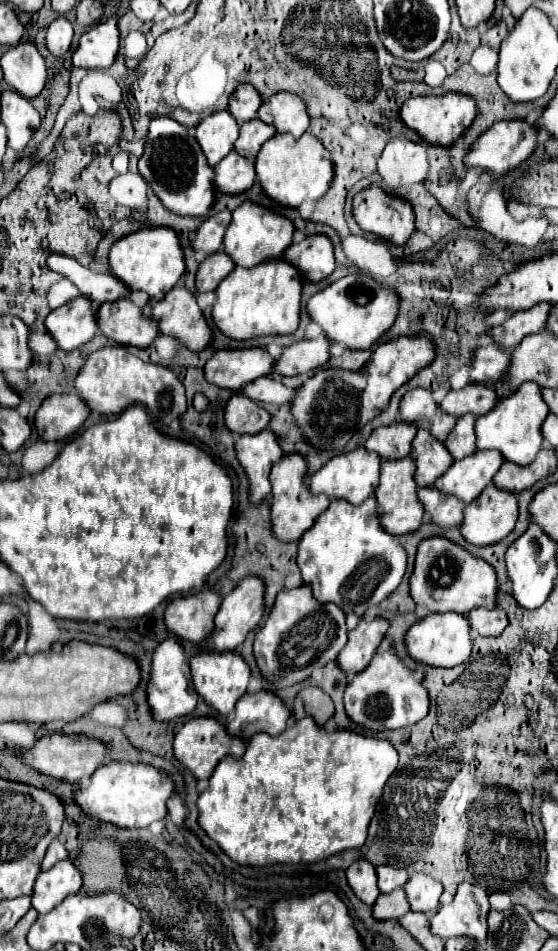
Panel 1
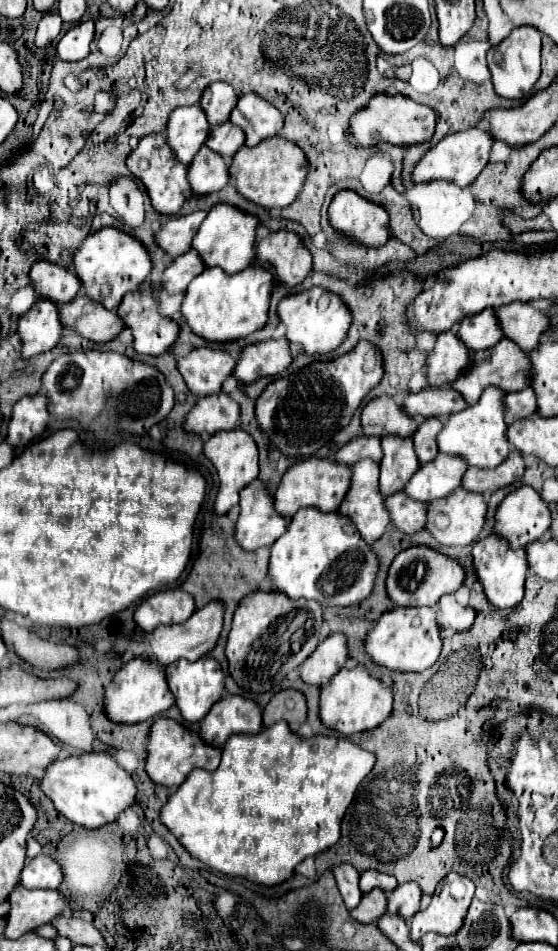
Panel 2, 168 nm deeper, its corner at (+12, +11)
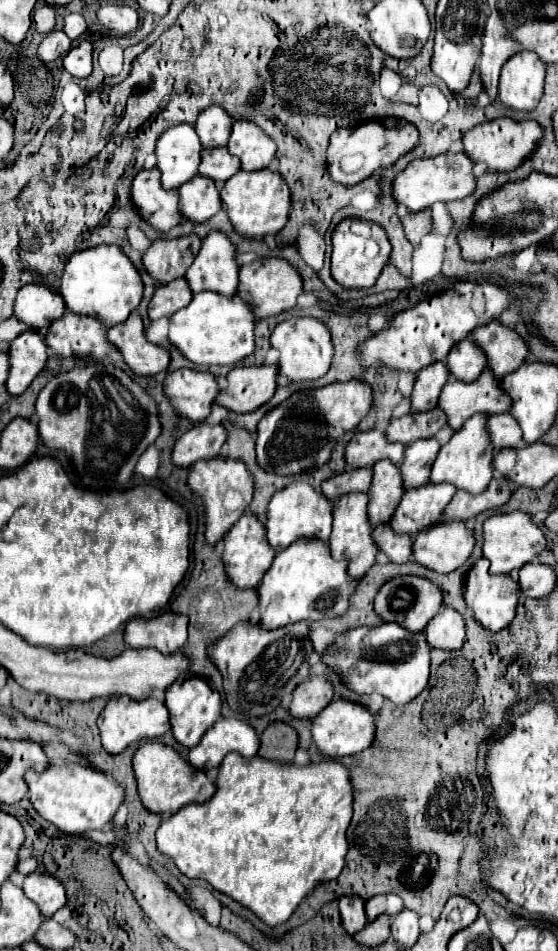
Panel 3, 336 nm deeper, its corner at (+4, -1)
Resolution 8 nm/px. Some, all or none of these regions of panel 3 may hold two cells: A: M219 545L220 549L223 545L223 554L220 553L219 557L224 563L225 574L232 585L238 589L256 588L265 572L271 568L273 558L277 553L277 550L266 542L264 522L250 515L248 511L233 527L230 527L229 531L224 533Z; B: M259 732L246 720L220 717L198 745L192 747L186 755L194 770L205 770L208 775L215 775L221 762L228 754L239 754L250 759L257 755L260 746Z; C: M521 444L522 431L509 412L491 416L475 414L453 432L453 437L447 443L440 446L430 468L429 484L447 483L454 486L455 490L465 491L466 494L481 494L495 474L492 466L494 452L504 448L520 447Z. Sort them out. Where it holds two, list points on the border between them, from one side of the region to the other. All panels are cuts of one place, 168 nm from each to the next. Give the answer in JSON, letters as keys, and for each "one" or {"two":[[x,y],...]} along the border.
{"A":"one","B":"one","C":{"two":[[489,416],[486,419],[485,432],[488,435],[489,445],[494,451]]}}

